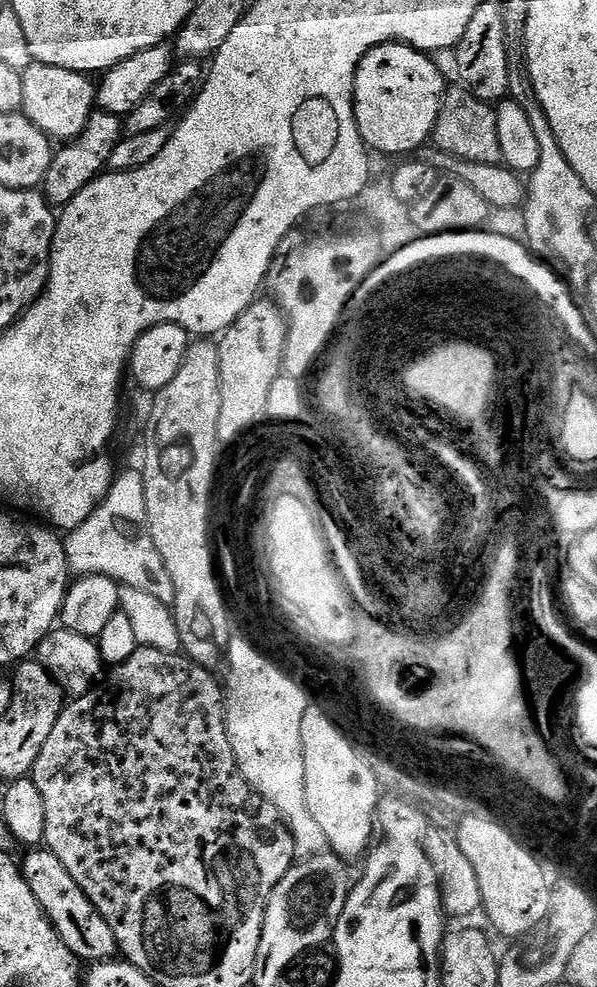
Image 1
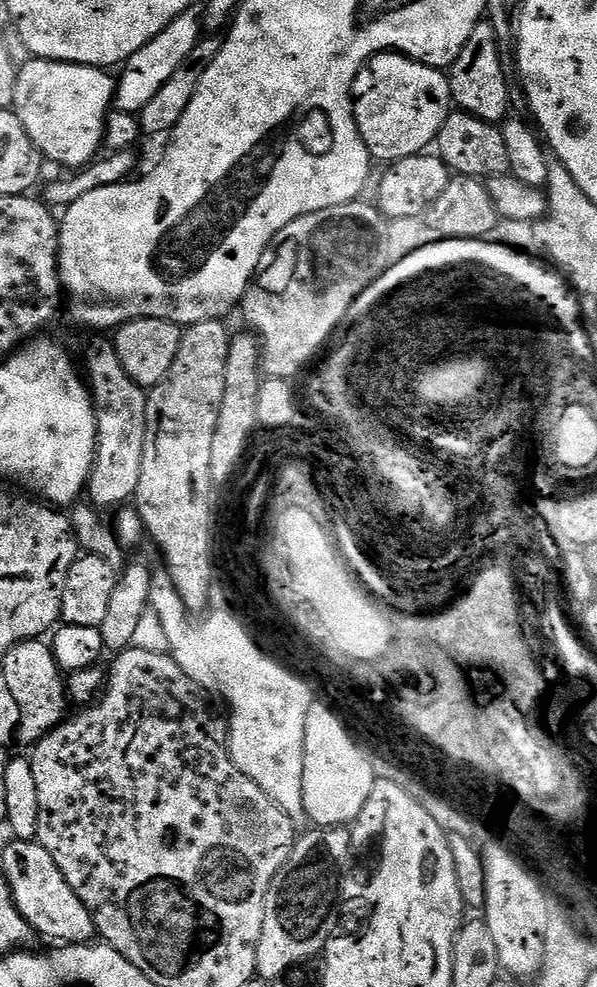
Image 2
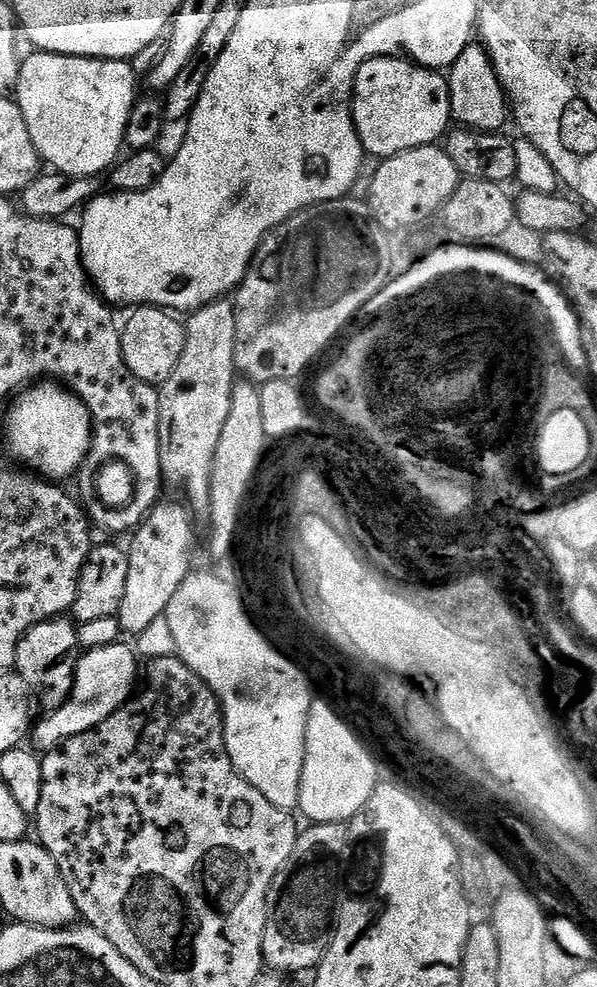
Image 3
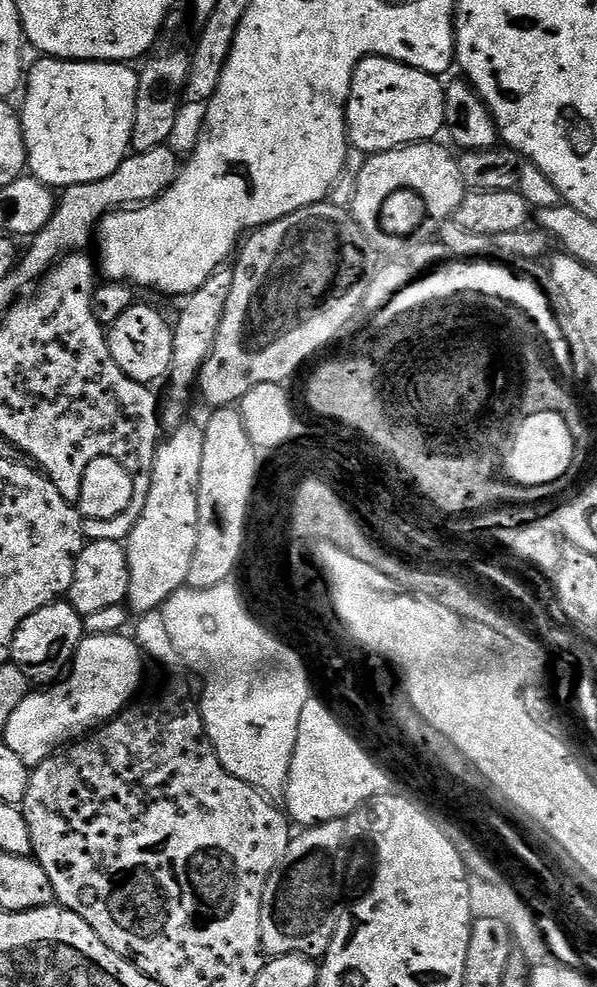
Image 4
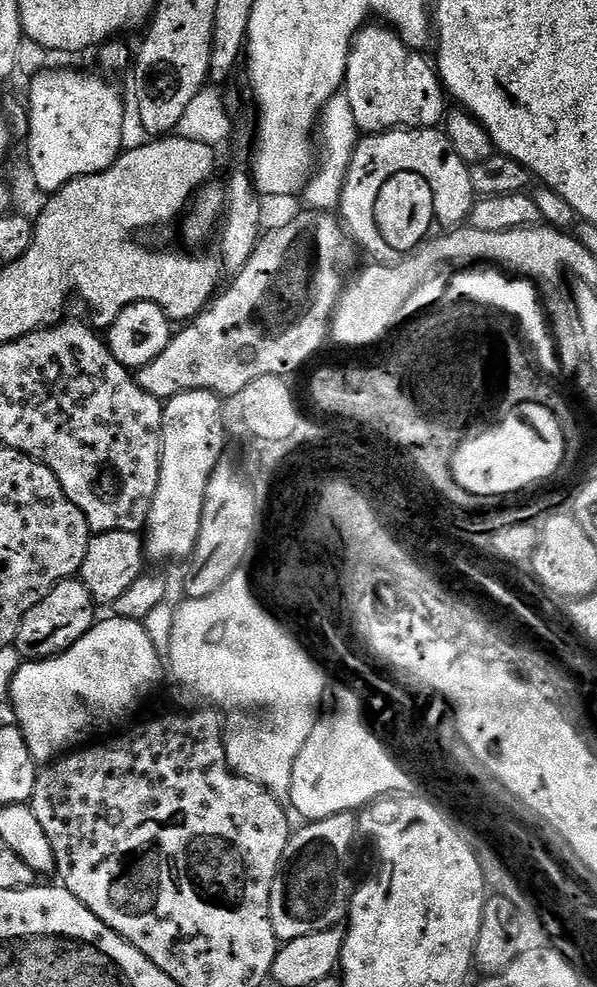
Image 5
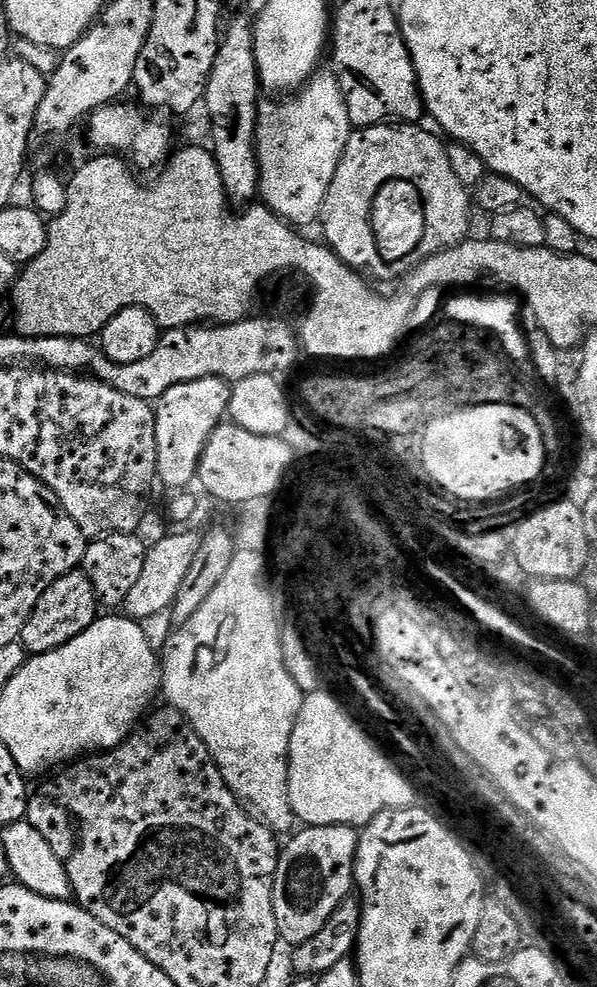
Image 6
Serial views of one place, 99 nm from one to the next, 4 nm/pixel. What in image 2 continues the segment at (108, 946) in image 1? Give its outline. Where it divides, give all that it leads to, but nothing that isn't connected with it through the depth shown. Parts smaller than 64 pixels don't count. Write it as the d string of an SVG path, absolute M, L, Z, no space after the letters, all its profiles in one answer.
M13 839L11 843L4 848L2 870L8 879L14 902L33 933L61 945L89 943L97 935L96 924L82 898L70 890L70 882L66 882L54 858L50 858L50 854L36 840Z

